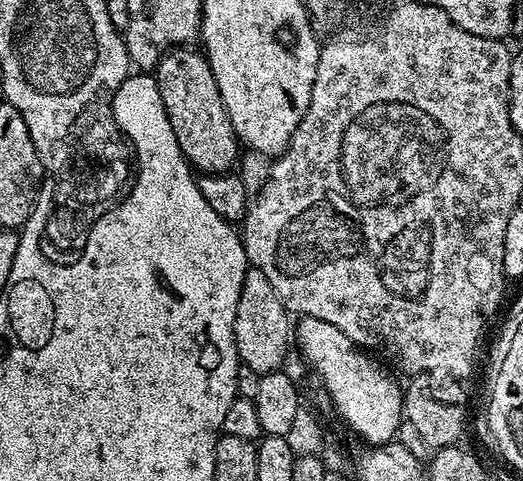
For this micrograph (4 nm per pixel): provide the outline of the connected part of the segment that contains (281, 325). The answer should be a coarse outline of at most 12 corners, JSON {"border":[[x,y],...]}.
{"border":[[248,267],[233,322],[239,363],[284,367],[293,316]]}

